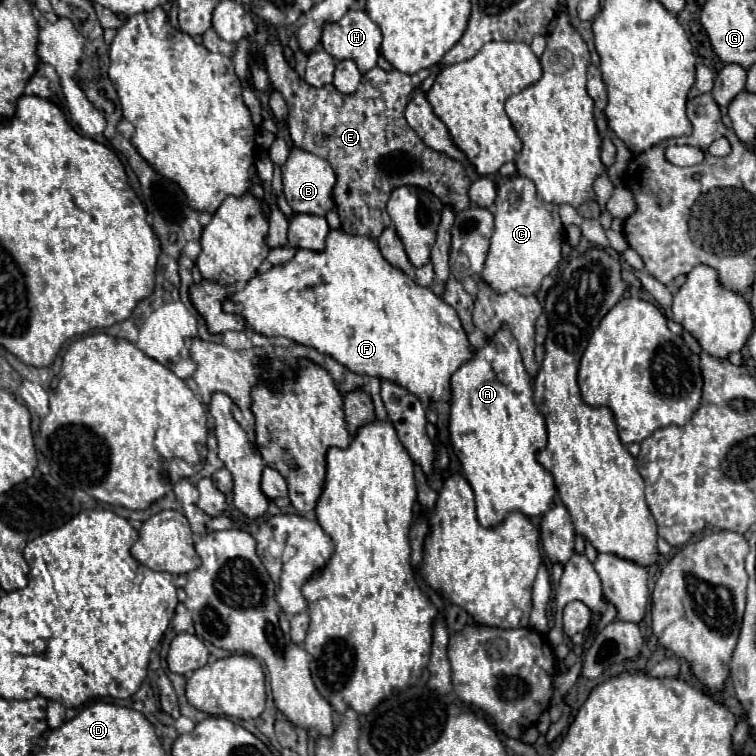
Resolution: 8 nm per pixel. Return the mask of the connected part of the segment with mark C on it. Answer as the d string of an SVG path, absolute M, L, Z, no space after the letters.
M524 176L508 178L498 188L496 214L494 214L494 234L490 238L488 258L482 270L482 280L486 280L494 292L516 290L520 294L536 294L540 282L558 266L562 248L562 222L558 214L558 204L548 204L538 200L532 180Z

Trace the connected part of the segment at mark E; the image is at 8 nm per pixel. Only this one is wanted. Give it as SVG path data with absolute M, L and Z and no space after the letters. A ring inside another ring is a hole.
M280 40L266 42L264 62L272 88L278 90L288 104L291 142L296 148L326 158L336 172L332 200L340 214L342 228L348 234L360 234L376 240L380 232L390 226L390 220L386 218L386 202L392 190L400 186L430 190L444 204L452 206L454 212L470 208L470 178L466 176L464 164L448 158L444 152L428 148L404 118L408 96L412 88L422 84L428 70L408 76L398 70L382 70L376 66L362 76L356 92L342 94L334 84L326 84L322 88L306 84L284 56Z

